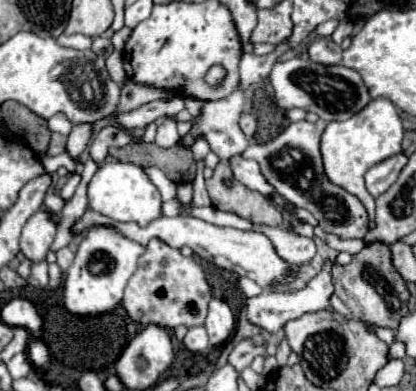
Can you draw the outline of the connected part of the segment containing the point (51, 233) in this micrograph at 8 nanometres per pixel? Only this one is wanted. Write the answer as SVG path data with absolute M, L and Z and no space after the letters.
M38 211L22 229L20 251L32 265L42 263L50 251L50 245L56 237L56 225L46 217L44 211Z

